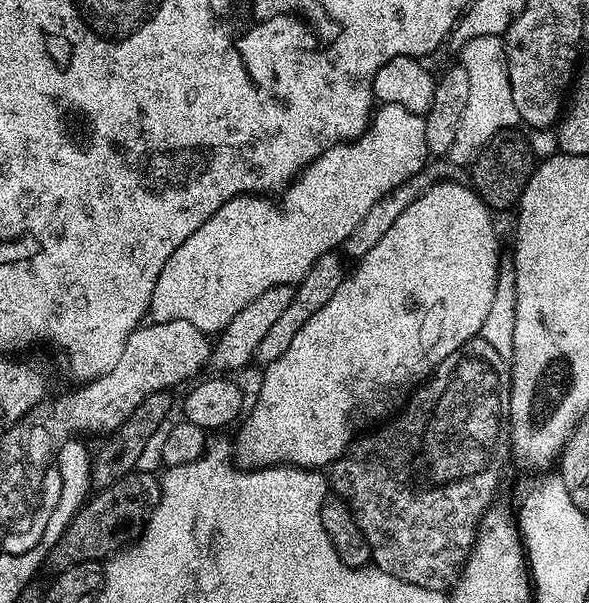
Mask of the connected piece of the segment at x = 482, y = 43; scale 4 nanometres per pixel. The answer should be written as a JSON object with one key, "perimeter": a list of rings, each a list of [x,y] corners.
{"perimeter":[[[501,36],[474,37],[459,48],[458,66],[466,69],[470,80],[470,94],[466,101],[466,110],[458,125],[458,134],[454,145],[450,145],[447,162],[457,165],[472,165],[479,153],[496,134],[515,128],[520,123],[518,109],[514,109],[514,93],[510,89],[508,62],[504,52],[504,40]]]}

